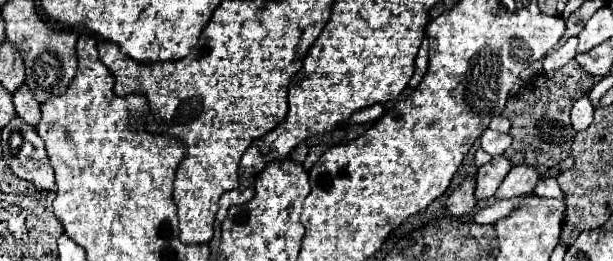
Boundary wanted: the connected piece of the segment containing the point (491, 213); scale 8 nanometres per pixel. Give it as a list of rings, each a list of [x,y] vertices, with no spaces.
[[[520,196],[520,198],[508,198],[508,200],[498,200],[496,204],[492,204],[488,208],[482,208],[474,216],[474,222],[478,222],[478,224],[496,224],[498,220],[510,216],[510,212],[520,208],[522,200],[524,200],[524,196]]]

